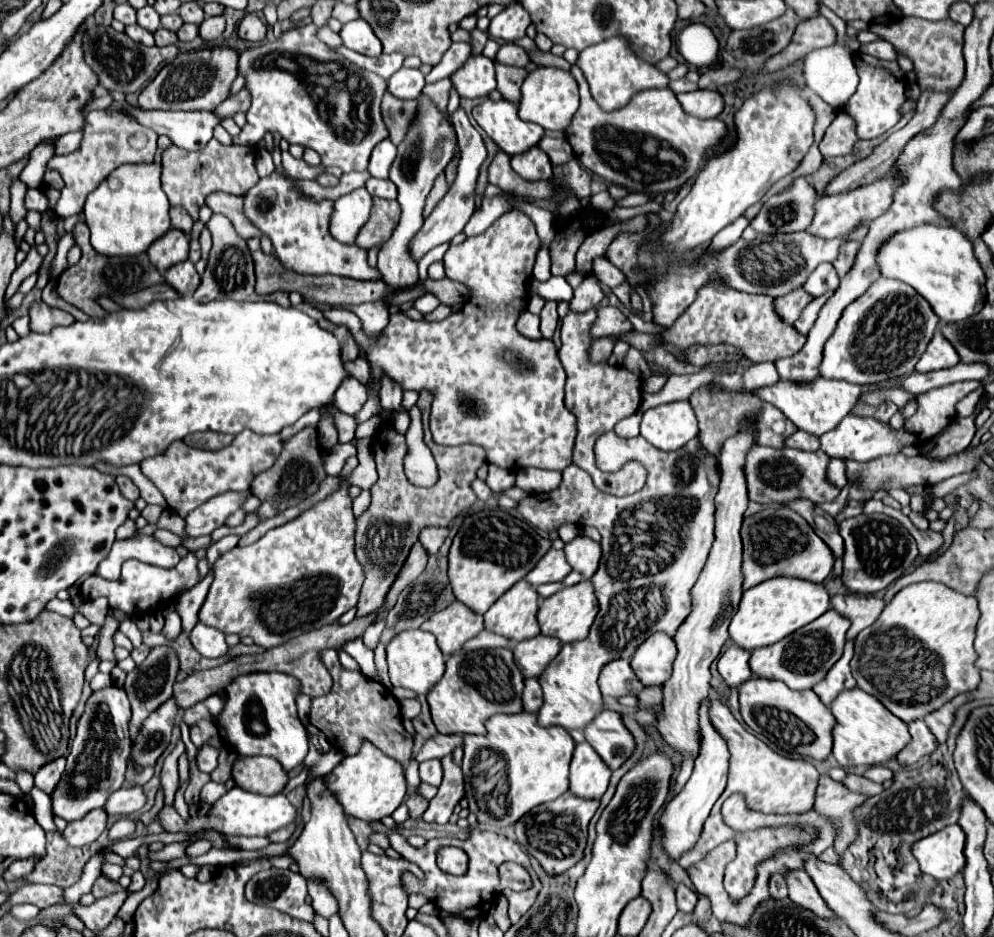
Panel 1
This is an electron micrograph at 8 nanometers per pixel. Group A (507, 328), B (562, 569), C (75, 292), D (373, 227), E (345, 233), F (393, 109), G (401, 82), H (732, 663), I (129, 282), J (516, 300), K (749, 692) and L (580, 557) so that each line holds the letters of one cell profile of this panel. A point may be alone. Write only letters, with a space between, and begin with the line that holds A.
A J
B
C I
D
E
F
G
H
K
L

